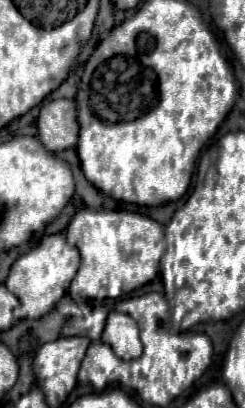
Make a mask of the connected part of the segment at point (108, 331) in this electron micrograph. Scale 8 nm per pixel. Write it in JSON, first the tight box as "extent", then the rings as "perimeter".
{"extent":[102,311,142,361],"perimeter":[[[112,311],[112,313],[108,315],[108,323],[106,323],[102,341],[108,343],[108,345],[114,349],[114,353],[116,353],[120,359],[126,359],[126,361],[138,359],[140,353],[142,353],[142,343],[140,343],[138,325],[136,325],[136,321],[134,321],[130,315],[126,315],[126,313]]]}

